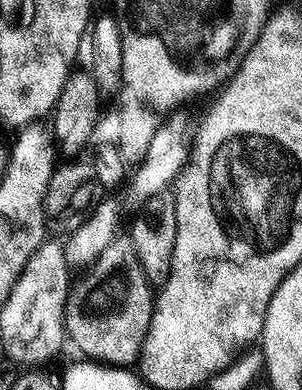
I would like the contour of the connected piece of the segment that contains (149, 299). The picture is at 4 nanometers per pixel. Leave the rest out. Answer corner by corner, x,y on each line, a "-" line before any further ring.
118,235
81,277
72,281
65,303
65,331
82,357
114,366
138,363
153,317
155,288
132,239

